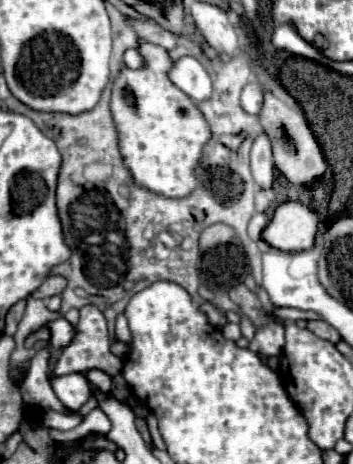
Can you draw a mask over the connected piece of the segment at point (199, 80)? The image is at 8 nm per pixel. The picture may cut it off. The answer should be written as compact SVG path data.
M180 57L178 61L174 61L168 77L196 103L212 97L212 79L202 67L202 63L194 57Z

